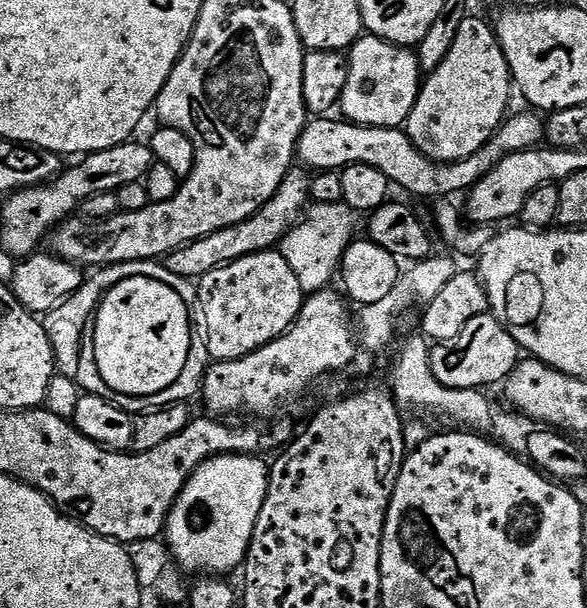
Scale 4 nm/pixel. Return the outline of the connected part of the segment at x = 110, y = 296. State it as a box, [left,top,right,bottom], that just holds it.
[90,275,192,398]

